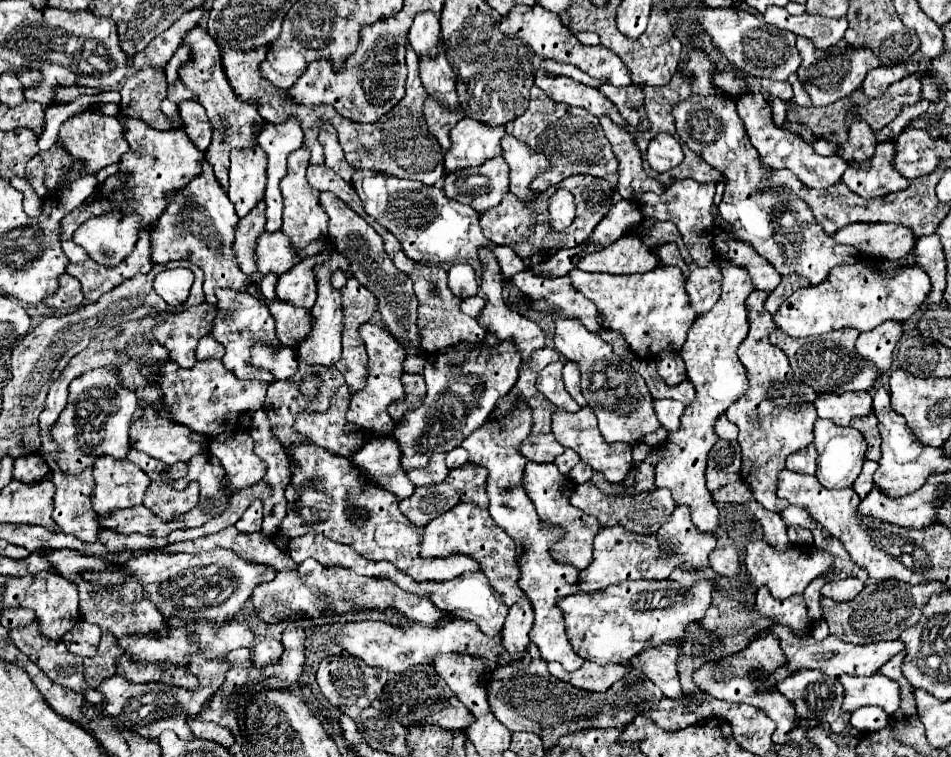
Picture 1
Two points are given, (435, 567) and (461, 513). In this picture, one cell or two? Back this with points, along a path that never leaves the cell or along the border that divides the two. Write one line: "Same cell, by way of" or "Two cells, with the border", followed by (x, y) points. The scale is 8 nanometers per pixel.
Two cells, with the border (425, 527), (425, 534), (421, 543), (421, 555), (424, 558), (445, 558), (450, 554), (467, 554), (480, 563), (481, 571)

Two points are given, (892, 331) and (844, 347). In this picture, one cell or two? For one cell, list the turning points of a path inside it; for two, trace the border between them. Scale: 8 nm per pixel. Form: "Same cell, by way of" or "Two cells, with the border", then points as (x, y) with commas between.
Two cells, with the border (861, 333), (855, 345), (855, 353), (862, 357), (863, 361), (875, 366), (878, 378)

